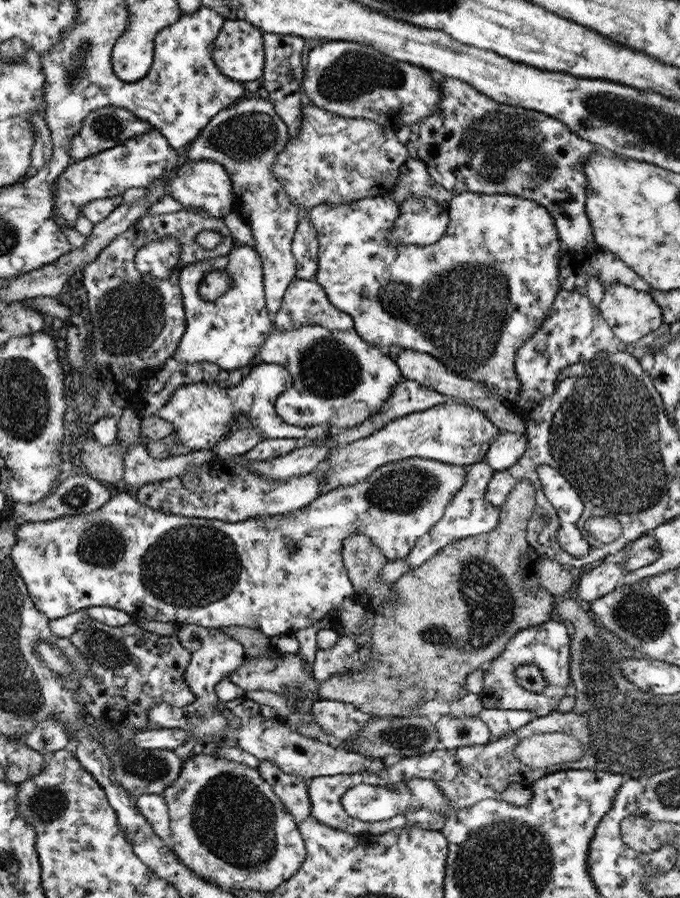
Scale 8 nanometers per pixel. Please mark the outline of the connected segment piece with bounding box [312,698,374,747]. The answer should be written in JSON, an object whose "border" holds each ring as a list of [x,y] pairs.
{"border":[[[322,698],[312,704],[312,715],[318,726],[324,729],[327,742],[333,747],[354,739],[356,731],[360,731],[360,727],[364,727],[374,717],[358,710],[352,703]]]}

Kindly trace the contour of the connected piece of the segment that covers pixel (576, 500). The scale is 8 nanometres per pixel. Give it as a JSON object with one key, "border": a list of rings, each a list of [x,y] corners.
{"border":[[[545,465],[540,472],[544,493],[558,511],[560,519],[560,527],[556,530],[558,543],[574,557],[586,555],[590,551],[591,544],[582,537],[582,531],[588,519],[588,512],[583,511],[584,506],[578,492],[558,469]]]}

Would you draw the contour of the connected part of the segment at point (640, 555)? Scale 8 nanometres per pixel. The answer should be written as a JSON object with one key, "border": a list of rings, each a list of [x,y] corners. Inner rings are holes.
{"border":[[[646,534],[617,554],[615,560],[622,562],[622,570],[626,575],[628,572],[648,566],[660,557],[660,554],[662,552],[660,552],[658,540]]]}

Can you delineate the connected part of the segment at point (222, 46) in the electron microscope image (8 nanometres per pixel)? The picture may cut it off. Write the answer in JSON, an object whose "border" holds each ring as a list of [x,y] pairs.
{"border":[[[227,20],[223,29],[214,39],[212,58],[214,58],[214,64],[218,66],[223,76],[227,76],[234,82],[252,82],[252,80],[262,78],[264,62],[267,60],[266,50],[264,50],[264,31],[244,20]]]}

